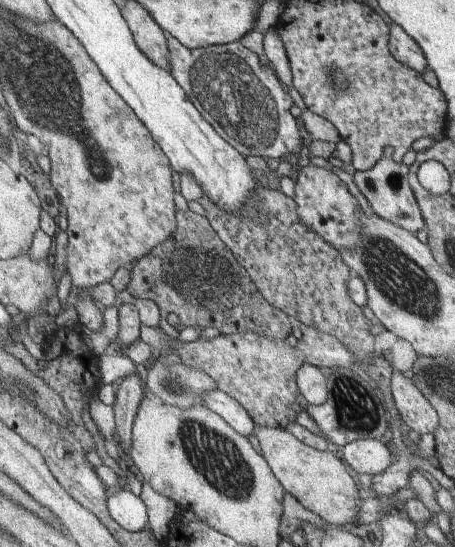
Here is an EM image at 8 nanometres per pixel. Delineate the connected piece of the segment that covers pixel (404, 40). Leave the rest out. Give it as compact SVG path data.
M399 25L391 26L388 45L391 54L401 64L421 74L425 72L428 67L426 56L419 45Z

